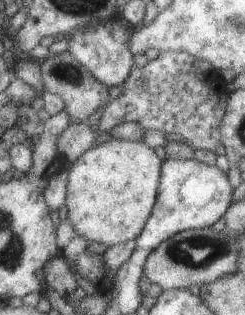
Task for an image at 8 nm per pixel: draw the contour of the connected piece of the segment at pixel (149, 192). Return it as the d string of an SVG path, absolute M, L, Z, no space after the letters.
M111 139L84 152L68 171L66 206L74 231L89 243L112 247L136 238L146 227L157 193L162 162L149 145Z

